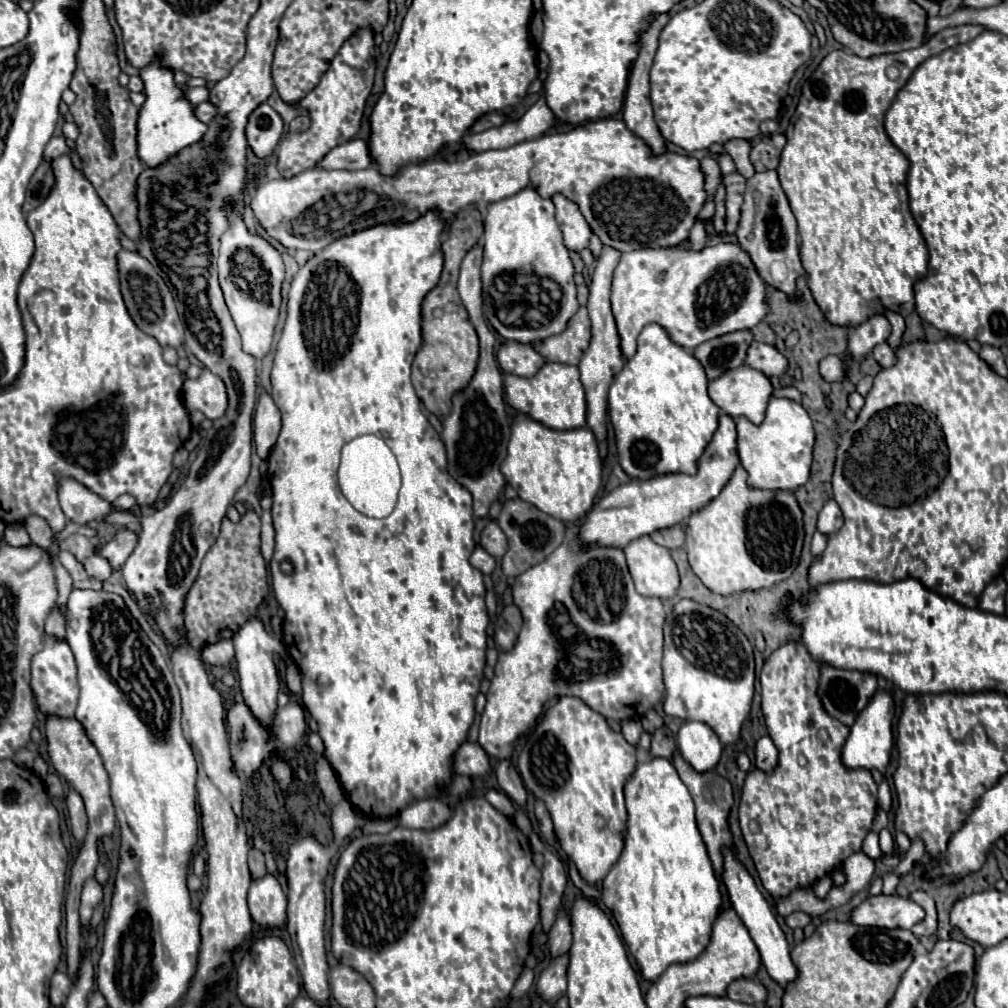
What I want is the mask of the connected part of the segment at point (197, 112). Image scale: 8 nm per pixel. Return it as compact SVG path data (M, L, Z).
M202 102L194 108L194 116L198 116L198 120L202 120L202 122L210 122L214 114L216 114L216 108L210 102Z

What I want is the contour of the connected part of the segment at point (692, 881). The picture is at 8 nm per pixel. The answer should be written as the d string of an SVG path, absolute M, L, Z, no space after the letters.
M652 758L648 762L640 762L632 778L626 782L624 794L628 808L626 846L620 860L604 878L602 900L612 910L626 946L640 966L642 978L646 982L654 982L670 964L690 962L698 956L698 952L706 950L706 944L710 944L710 928L722 906L722 892L696 826L692 796L670 760Z

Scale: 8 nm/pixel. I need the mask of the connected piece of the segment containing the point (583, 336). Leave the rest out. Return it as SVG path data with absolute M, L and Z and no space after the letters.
M582 306L576 316L568 322L568 328L558 334L546 338L536 350L548 360L548 362L558 362L558 364L578 364L584 350L590 344L590 318L586 308Z

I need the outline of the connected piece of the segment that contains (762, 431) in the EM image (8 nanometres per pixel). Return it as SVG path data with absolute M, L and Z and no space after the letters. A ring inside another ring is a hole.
M772 398L766 410L766 418L760 426L740 416L736 420L738 430L738 456L748 472L748 484L762 490L786 490L794 492L808 482L814 446L812 418L802 404L788 398Z

